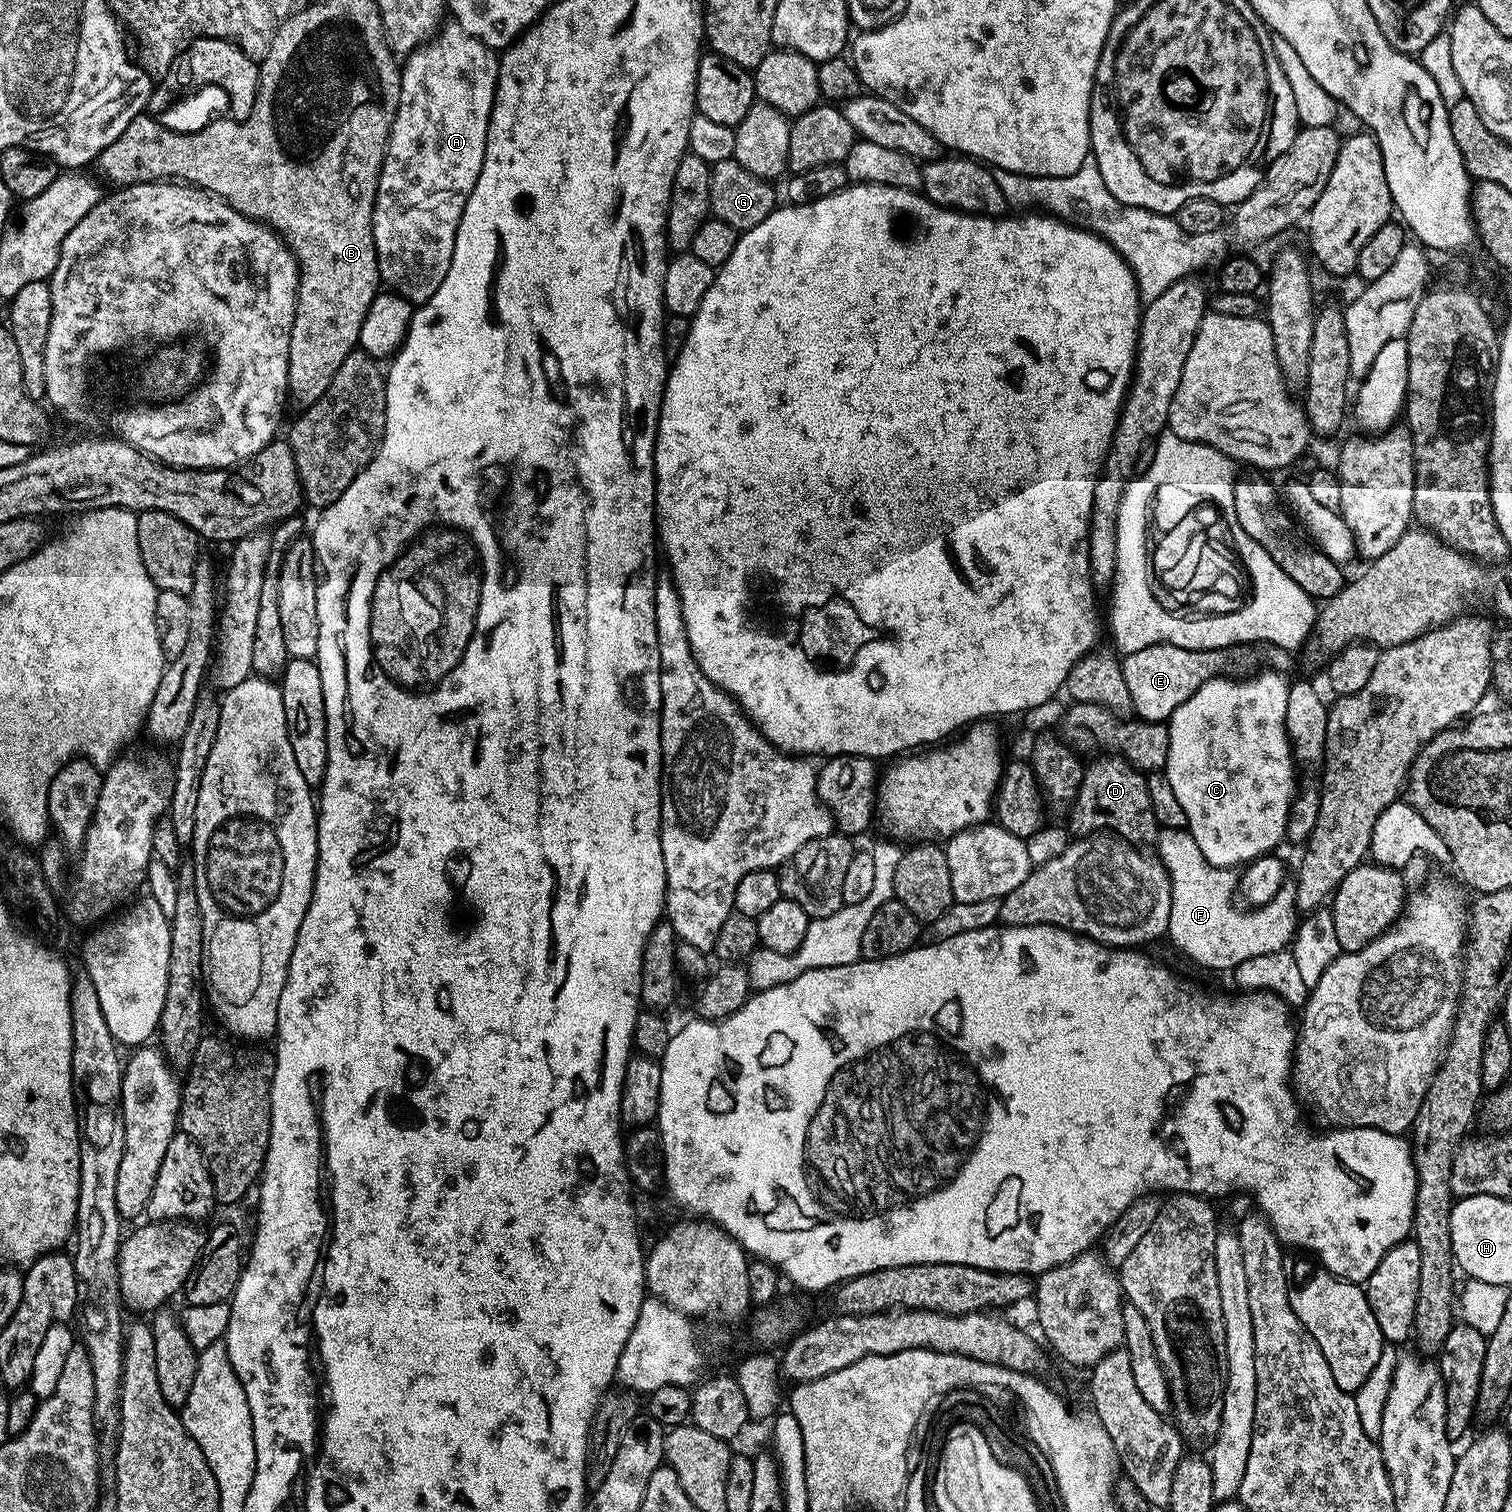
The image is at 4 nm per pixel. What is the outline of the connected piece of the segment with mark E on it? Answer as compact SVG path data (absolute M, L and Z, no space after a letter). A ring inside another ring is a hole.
M1156 643L1143 650L1127 653L1122 659L1123 678L1130 691L1133 713L1148 723L1165 723L1182 703L1186 702L1207 681L1217 679L1235 672L1236 668L1244 668L1255 660L1255 654L1245 645L1232 645L1226 648L1186 648L1170 643Z

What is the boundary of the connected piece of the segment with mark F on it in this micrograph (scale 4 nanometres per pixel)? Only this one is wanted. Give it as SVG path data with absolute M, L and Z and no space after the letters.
M1160 828L1154 848L1168 871L1172 891L1167 937L1198 965L1230 972L1244 960L1291 945L1298 923L1295 887L1284 886L1268 904L1239 912L1232 905L1238 896L1237 873L1206 862L1187 828Z

